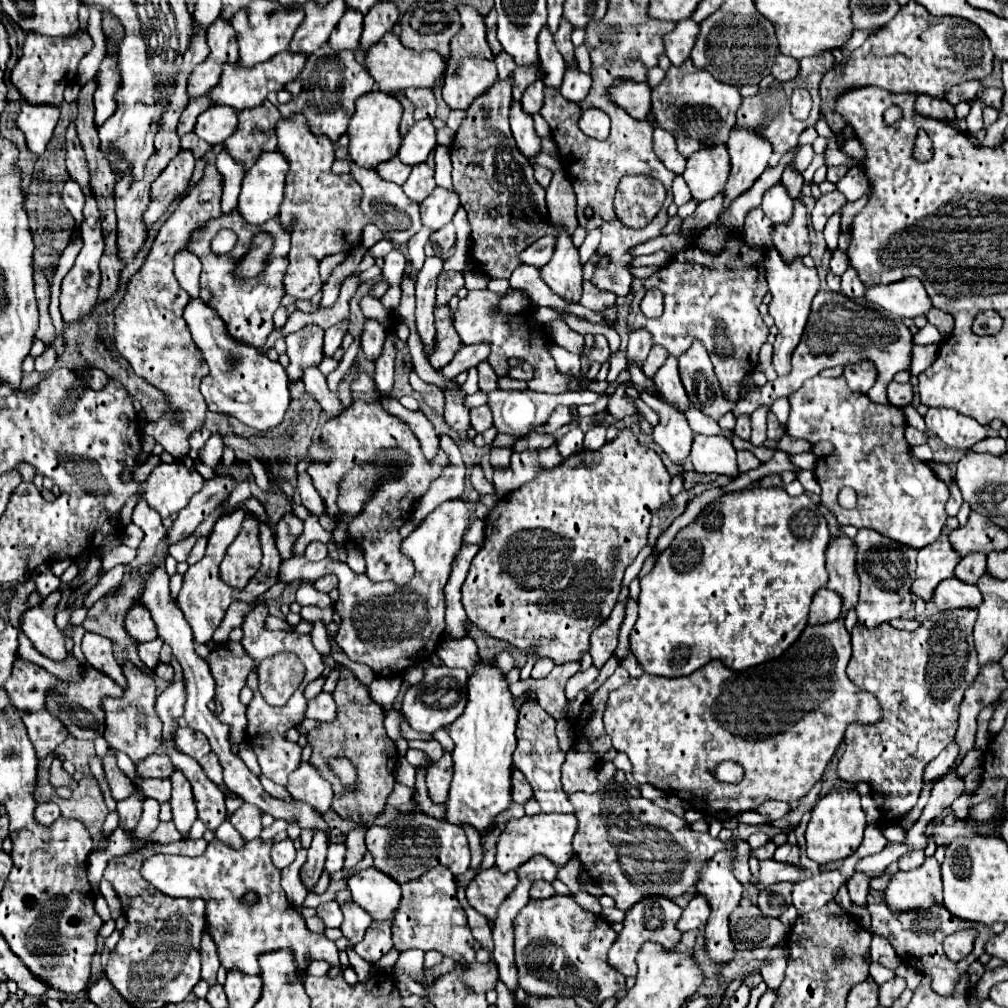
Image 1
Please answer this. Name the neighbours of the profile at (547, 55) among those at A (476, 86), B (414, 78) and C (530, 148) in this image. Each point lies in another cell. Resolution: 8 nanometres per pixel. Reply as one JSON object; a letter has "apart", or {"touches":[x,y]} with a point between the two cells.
{"A":"apart","B":"apart","C":"apart"}

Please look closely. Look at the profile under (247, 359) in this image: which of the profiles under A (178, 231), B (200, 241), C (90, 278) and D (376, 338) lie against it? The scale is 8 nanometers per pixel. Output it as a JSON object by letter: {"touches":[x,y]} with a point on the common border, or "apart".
{"A":{"touches":[201,354]},"B":{"touches":[226,324]},"C":"apart","D":"apart"}

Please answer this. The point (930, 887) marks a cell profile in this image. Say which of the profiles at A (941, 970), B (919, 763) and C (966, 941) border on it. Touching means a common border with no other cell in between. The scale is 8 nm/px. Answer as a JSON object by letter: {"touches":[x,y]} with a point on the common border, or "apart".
{"A":{"touches":[927,907]},"B":"apart","C":"apart"}

